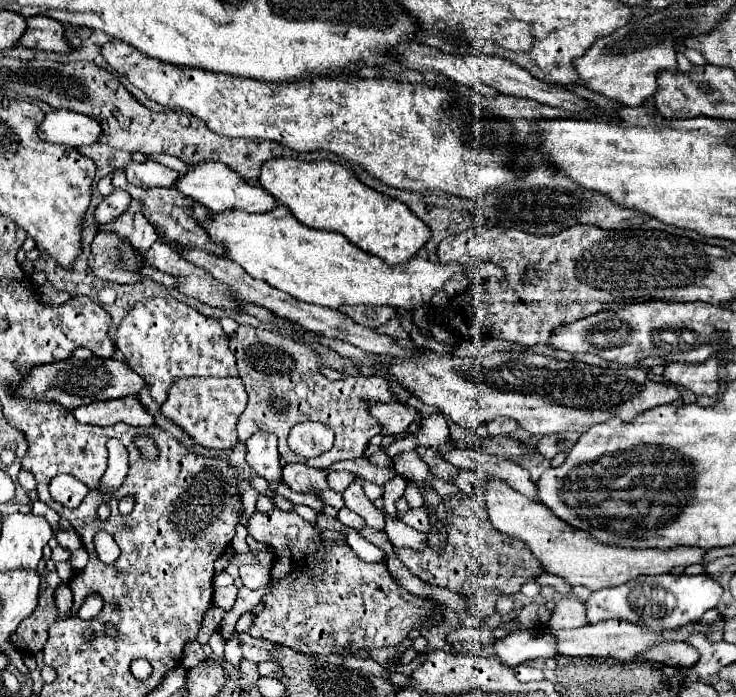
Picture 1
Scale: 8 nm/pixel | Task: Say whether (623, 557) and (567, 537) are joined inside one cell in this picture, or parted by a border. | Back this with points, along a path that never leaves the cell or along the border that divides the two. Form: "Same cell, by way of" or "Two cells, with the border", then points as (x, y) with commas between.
Same cell, by way of (590, 560)

